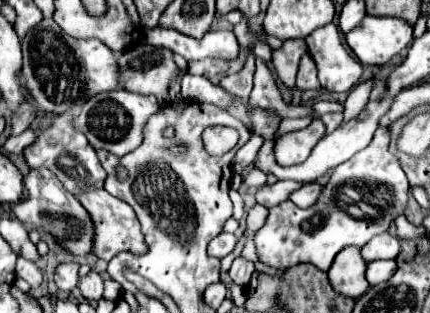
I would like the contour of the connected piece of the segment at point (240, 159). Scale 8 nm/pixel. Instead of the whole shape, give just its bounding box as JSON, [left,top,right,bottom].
[234,136,262,170]

